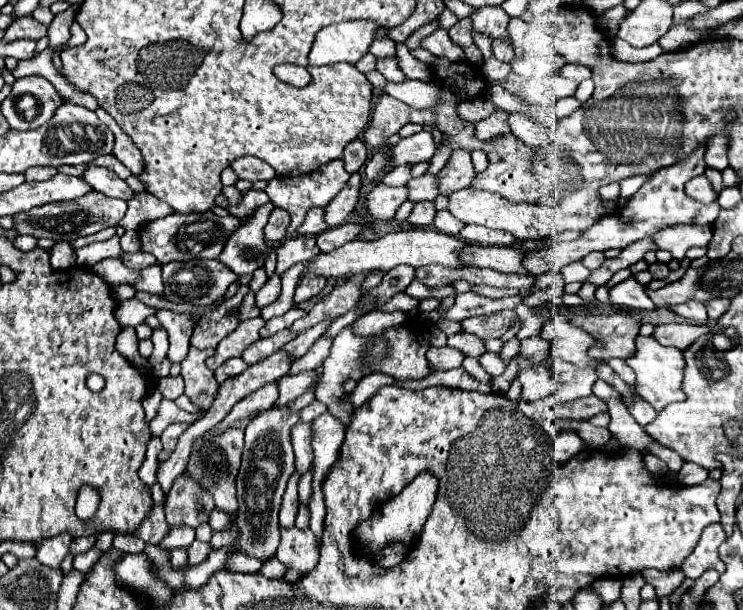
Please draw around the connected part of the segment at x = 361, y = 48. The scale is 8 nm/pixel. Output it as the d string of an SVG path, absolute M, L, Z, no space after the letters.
M345 21L321 29L309 51L309 65L351 63L355 65L373 43L377 25L373 21Z

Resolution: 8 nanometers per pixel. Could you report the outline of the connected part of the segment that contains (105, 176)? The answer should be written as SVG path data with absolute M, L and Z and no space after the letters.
M89 167L83 175L83 179L99 193L105 193L107 197L117 197L117 199L125 199L129 201L131 197L135 197L135 193L129 189L129 185L119 179L111 169L103 169L103 167Z

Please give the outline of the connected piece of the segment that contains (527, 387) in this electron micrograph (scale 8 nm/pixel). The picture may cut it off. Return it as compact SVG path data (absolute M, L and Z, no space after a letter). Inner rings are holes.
M537 363L537 365L523 369L521 385L523 385L523 399L539 401L539 399L551 395L559 383L557 383L557 379L551 377L545 363Z

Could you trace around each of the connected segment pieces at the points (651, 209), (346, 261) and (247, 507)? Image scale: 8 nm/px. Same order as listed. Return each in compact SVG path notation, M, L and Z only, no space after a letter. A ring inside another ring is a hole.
M699 147L695 153L691 153L685 161L679 161L671 167L655 171L647 183L627 201L627 205L617 207L615 213L601 217L591 229L587 229L577 241L571 243L555 243L553 247L547 247L543 251L533 251L525 255L523 265L527 267L545 267L545 269L527 269L531 275L543 275L547 271L561 271L565 265L573 261L581 261L587 253L591 251L607 251L607 249L625 249L629 243L639 241L643 237L651 237L659 233L659 229L671 227L671 225L687 225L687 223L697 223L697 225L713 225L715 217L719 215L719 205L703 205L689 197L685 193L685 183L705 171L705 161L703 161L705 147Z
M409 229L399 233L389 233L377 241L351 241L343 247L331 251L331 253L319 253L311 259L307 271L323 277L339 277L339 275L355 275L363 271L391 271L397 265L411 265L411 267L423 267L423 265L443 265L443 267L461 267L459 263L459 249L465 243L459 237L445 235L433 229Z
M317 369L317 379L303 393L299 399L289 403L287 407L281 409L267 409L261 415L257 415L245 429L245 449L243 449L243 461L241 469L237 475L237 501L239 501L239 511L235 515L235 525L237 525L237 541L229 547L221 547L213 551L203 563L189 567L185 571L185 587L183 589L197 589L203 587L211 573L217 573L219 569L227 567L227 561L233 553L243 553L247 557L255 557L259 561L267 561L275 557L275 549L279 547L279 509L285 493L285 485L295 471L293 465L293 449L289 441L289 431L291 427L299 421L299 409L315 401L315 387L323 375L323 369Z

